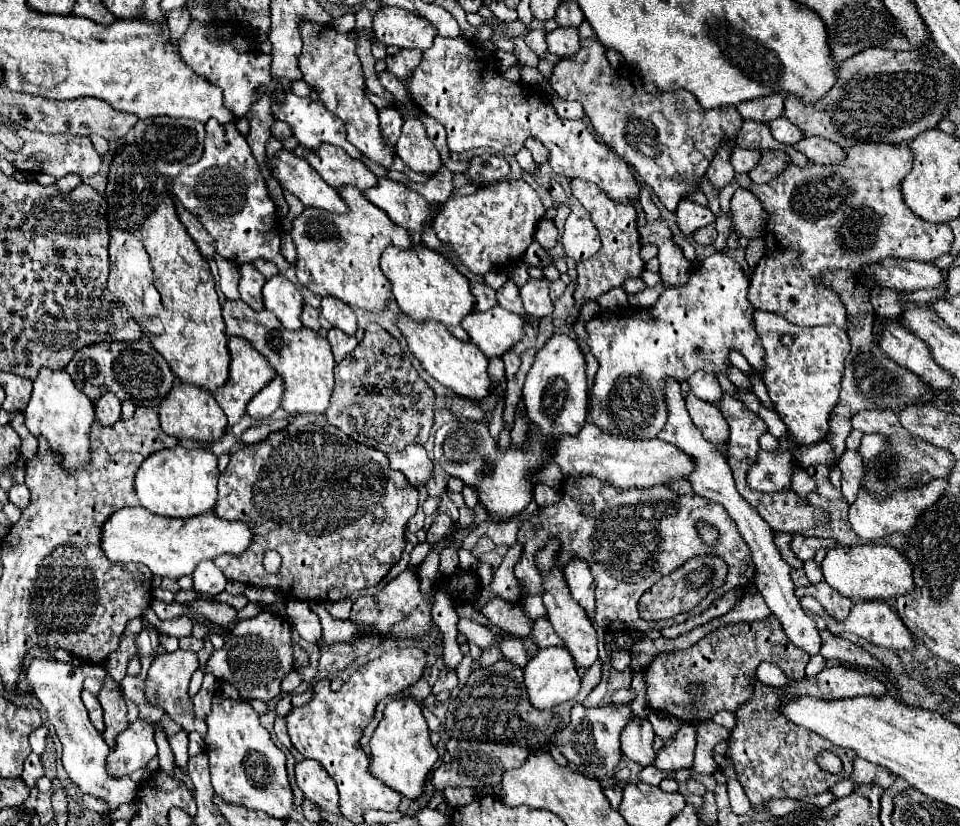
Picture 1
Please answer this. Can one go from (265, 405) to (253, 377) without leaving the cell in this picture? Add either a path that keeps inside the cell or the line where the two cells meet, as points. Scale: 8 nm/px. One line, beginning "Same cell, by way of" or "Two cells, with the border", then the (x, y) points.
Two cells, with the border (246, 414), (249, 401), (275, 379), (276, 376)

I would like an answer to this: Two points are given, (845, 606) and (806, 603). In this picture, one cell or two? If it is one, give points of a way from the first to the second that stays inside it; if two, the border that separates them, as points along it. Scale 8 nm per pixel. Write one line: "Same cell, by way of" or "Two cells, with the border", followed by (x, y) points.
Two cells, with the border (800, 599), (804, 596), (815, 597), (823, 605), (823, 609), (827, 611), (830, 618), (838, 622), (845, 621), (849, 616), (854, 602)

